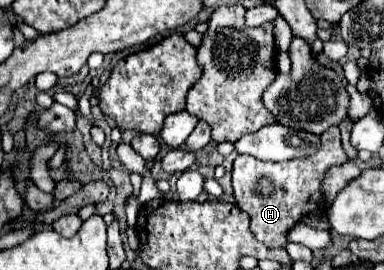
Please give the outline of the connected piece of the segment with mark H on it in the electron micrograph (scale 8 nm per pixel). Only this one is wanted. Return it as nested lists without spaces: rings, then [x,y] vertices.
[[[330,127],[320,135],[320,149],[318,153],[314,153],[314,157],[272,163],[254,159],[250,155],[238,155],[232,169],[232,187],[236,205],[250,215],[250,229],[254,237],[266,247],[284,247],[286,233],[302,219],[302,215],[320,211],[322,207],[320,185],[326,169],[346,161],[348,155],[342,149],[338,127]]]

